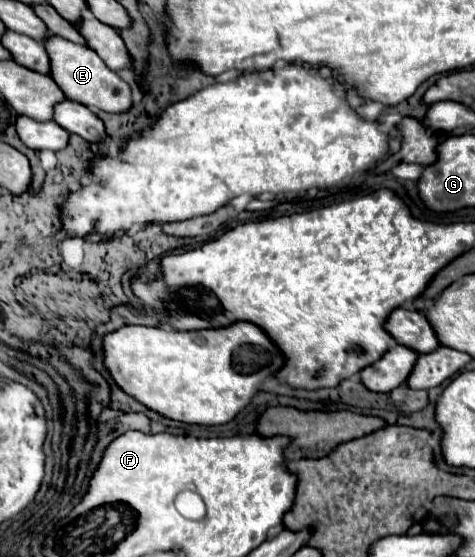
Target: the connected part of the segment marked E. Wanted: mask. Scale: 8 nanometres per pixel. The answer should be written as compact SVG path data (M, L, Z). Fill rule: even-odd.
M50 34L50 40L44 44L46 52L50 52L50 78L66 92L68 100L80 102L84 106L94 106L104 112L126 112L132 104L132 94L130 86L116 74L112 72L98 54L94 54L88 46L84 44L74 44L70 40L62 40L58 36Z

